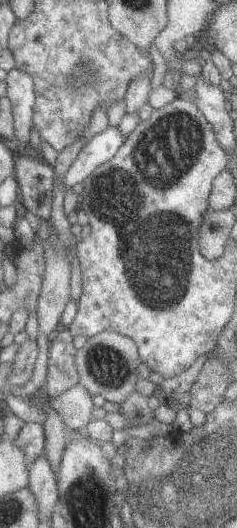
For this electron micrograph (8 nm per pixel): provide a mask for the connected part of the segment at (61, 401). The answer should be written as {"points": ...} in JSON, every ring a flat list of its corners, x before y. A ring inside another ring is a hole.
{"points":[[73,385,57,396,50,397,47,406,53,409,66,426,66,431,80,431,91,420,91,396,81,385]]}

